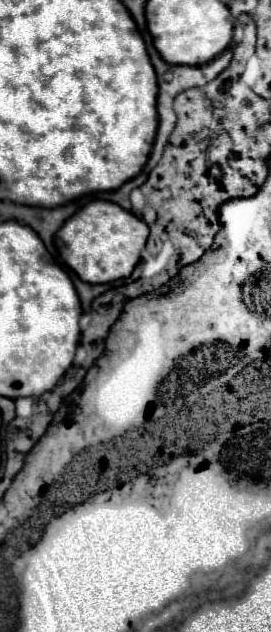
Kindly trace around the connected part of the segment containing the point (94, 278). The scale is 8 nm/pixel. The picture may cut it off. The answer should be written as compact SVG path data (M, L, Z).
M95 200L71 216L59 230L59 238L63 240L61 260L83 280L89 284L105 284L119 278L127 278L135 264L139 262L139 254L149 236L147 224L123 210L121 206Z

